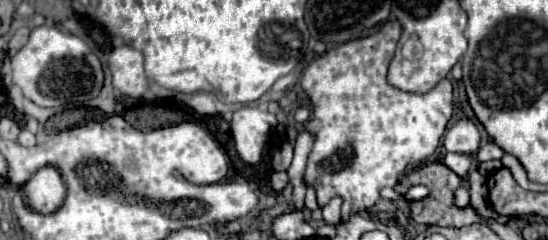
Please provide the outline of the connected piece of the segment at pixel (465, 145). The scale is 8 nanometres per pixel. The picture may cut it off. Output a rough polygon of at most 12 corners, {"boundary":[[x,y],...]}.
{"boundary":[[470,120],[456,122],[444,134],[444,148],[474,154],[480,132]]}

